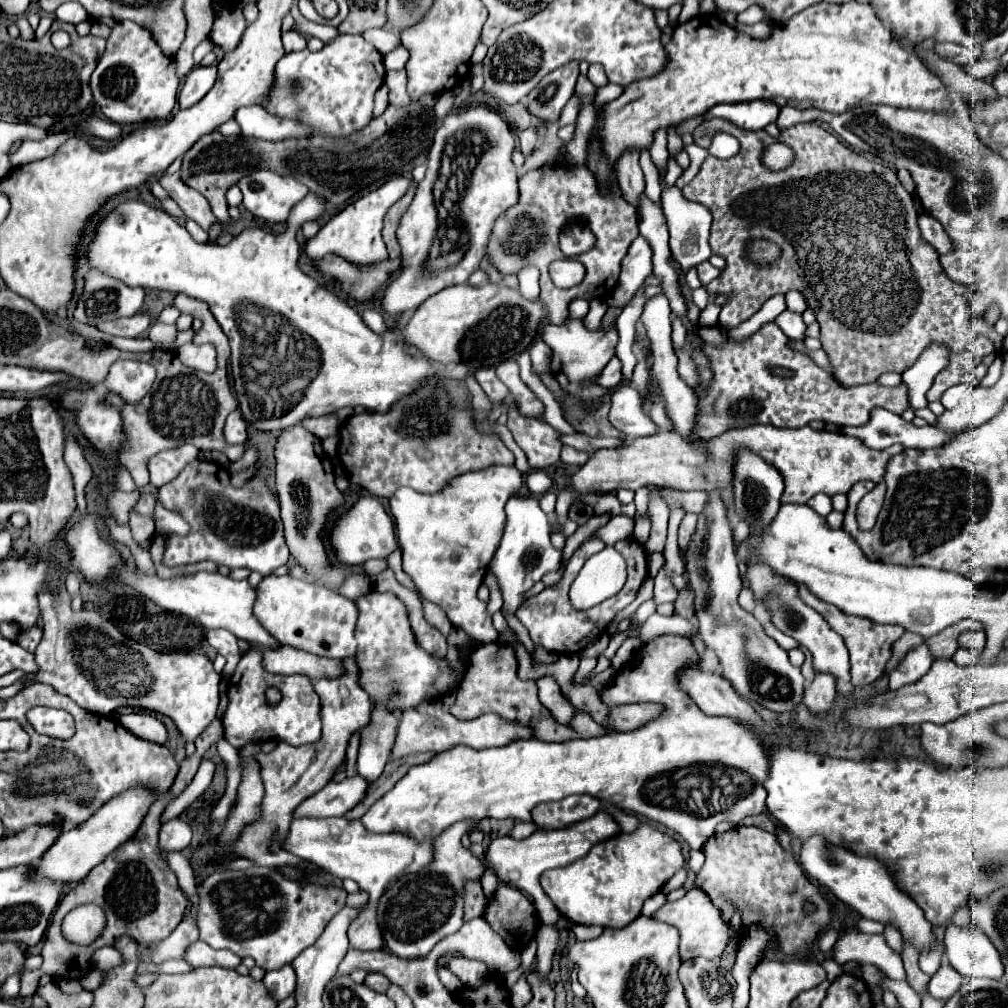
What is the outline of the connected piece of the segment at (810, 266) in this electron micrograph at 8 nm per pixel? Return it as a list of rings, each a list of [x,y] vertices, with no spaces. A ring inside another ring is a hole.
[[[705,119],[693,131],[695,143],[707,149],[715,131],[735,135],[741,143],[741,151],[727,161],[709,155],[693,181],[683,187],[683,195],[689,201],[709,207],[713,217],[711,251],[726,261],[720,276],[711,281],[711,288],[706,288],[709,293],[729,297],[719,315],[721,327],[743,323],[757,313],[769,297],[795,289],[803,295],[807,309],[815,313],[817,323],[821,319],[822,349],[835,368],[835,378],[843,385],[871,383],[887,371],[903,373],[919,359],[929,343],[947,345],[949,363],[935,377],[933,389],[927,393],[929,401],[939,401],[949,387],[959,385],[985,355],[993,353],[991,343],[957,341],[961,335],[955,333],[953,311],[961,301],[969,301],[971,291],[959,283],[951,283],[951,279],[943,275],[937,251],[921,237],[917,227],[913,199],[891,167],[857,155],[817,123],[799,123],[783,129],[781,135],[774,138],[764,130],[747,131],[725,119]],[[774,142],[787,143],[795,149],[795,163],[787,171],[773,173],[761,165],[764,149]],[[753,239],[773,241],[781,249],[781,257],[773,265],[757,267],[747,255],[747,243]]]

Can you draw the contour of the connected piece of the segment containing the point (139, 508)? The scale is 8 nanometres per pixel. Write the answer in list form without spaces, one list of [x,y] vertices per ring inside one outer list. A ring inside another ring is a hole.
[[[141,495],[137,505],[135,505],[135,511],[141,513],[141,515],[153,515],[153,509],[155,509],[155,501],[153,497],[147,497],[147,495]]]

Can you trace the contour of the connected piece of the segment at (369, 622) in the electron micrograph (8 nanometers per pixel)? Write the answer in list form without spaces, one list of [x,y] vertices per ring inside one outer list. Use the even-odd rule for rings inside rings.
[[[371,589],[369,593],[357,597],[355,605],[359,609],[359,619],[355,627],[355,639],[357,639],[355,661],[359,665],[359,685],[369,693],[371,701],[395,713],[417,707],[425,697],[443,699],[447,695],[443,699],[443,707],[449,709],[451,703],[455,701],[455,693],[451,689],[455,689],[461,681],[459,669],[453,667],[461,663],[457,649],[449,645],[447,657],[443,659],[421,649],[409,625],[405,603],[391,593],[379,593]],[[379,673],[387,679],[387,685],[383,687],[379,687]]]

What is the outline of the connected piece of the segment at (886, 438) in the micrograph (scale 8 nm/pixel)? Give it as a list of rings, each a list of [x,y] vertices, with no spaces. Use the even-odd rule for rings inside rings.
[[[877,407],[871,411],[871,419],[863,427],[843,427],[845,435],[857,437],[869,449],[887,449],[895,443],[901,443],[905,449],[937,449],[949,443],[957,433],[939,429],[935,425],[915,427],[895,413],[887,413]]]

